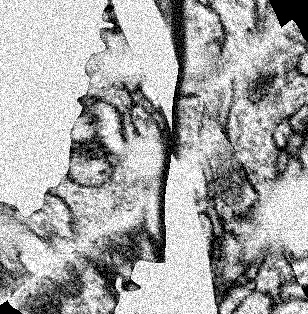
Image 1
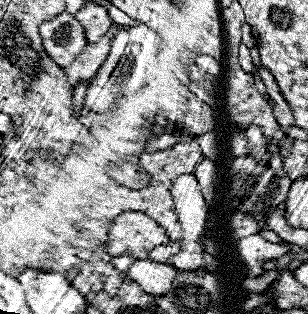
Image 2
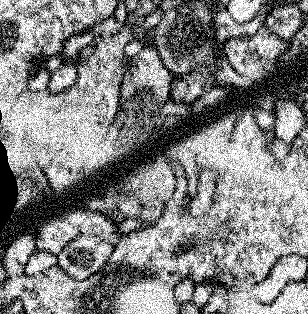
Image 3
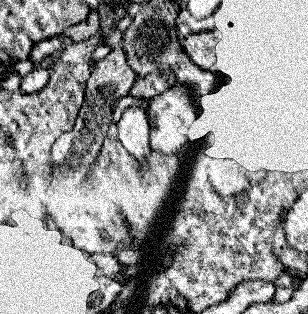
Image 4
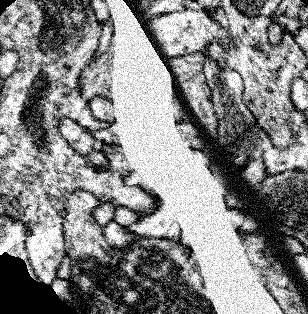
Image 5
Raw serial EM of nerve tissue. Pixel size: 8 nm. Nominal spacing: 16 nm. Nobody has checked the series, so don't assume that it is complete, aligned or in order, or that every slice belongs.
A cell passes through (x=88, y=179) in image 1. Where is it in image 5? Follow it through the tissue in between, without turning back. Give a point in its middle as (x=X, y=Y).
(x=96, y=160)

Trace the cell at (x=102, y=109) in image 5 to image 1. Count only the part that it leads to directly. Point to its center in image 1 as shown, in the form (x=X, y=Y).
(x=145, y=124)

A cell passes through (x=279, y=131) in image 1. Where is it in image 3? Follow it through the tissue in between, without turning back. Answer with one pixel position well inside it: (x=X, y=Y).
(x=67, y=76)

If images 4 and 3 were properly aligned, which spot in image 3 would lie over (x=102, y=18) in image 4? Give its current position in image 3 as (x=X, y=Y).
(x=128, y=14)

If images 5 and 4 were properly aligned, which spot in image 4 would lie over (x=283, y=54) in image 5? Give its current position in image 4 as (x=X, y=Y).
(x=3, y=114)

